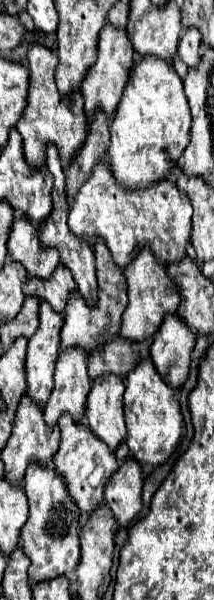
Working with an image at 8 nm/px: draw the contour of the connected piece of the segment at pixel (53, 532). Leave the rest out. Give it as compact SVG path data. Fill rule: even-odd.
M30 466L24 476L24 492L28 498L30 514L26 524L22 526L20 544L32 562L28 570L32 584L54 580L58 576L64 576L66 572L72 572L80 558L78 534L80 534L82 518L80 518L80 510L70 500L62 478L56 474L54 468Z

